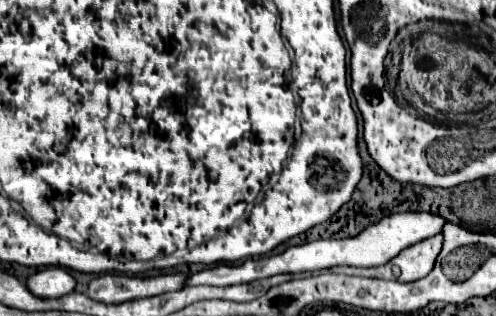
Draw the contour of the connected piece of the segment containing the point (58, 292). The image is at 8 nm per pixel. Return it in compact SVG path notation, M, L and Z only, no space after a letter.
M46 268L28 276L26 286L40 298L60 298L74 290L74 276L64 268Z

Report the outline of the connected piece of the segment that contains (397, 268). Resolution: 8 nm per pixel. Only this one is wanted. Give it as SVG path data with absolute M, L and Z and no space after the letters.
M432 236L424 242L418 242L416 246L404 248L396 258L386 262L378 268L346 268L344 274L348 276L368 276L368 278L380 278L380 280L400 280L400 282L414 282L432 272L432 266L436 262L436 254L440 254L442 236Z

